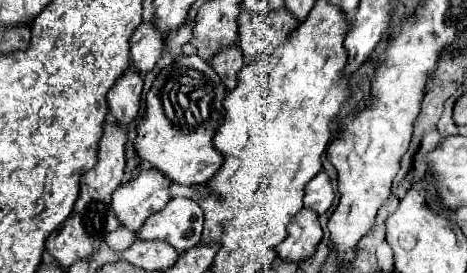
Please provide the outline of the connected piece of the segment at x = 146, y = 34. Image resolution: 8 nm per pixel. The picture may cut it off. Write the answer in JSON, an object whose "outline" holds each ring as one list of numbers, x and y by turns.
{"outline":[[151,20,141,22,131,38,131,62,139,68,141,74,153,70,155,62,161,58,165,50,165,36,153,26]]}

